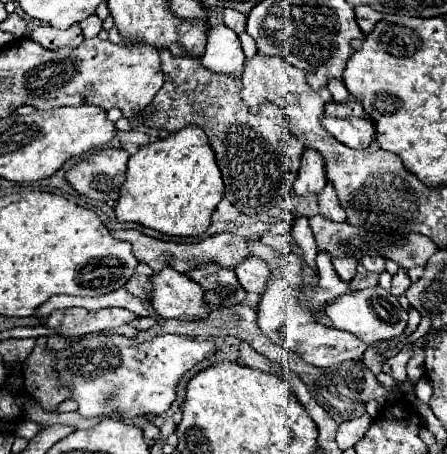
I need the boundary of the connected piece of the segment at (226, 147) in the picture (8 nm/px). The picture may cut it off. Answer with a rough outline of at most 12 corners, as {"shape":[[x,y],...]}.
{"shape":[[160,48],[164,86],[138,116],[206,126],[226,198],[244,214],[286,198],[304,144],[240,80]]}

